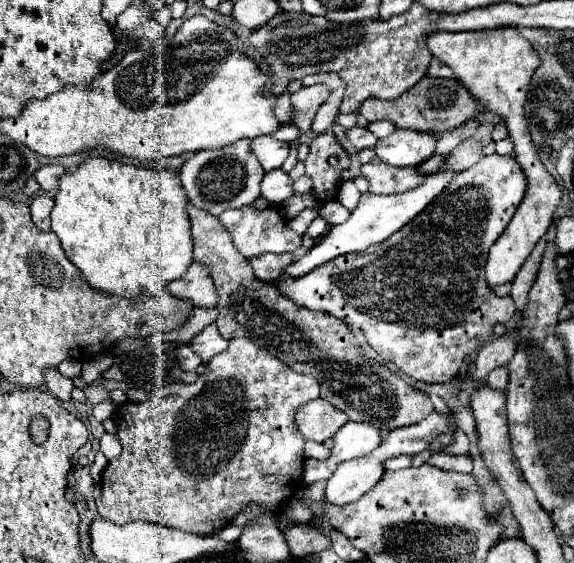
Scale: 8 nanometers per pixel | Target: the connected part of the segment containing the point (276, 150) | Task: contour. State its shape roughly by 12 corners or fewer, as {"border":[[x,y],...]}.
{"border":[[272,136],[252,140],[264,170],[280,168],[288,144]]}

